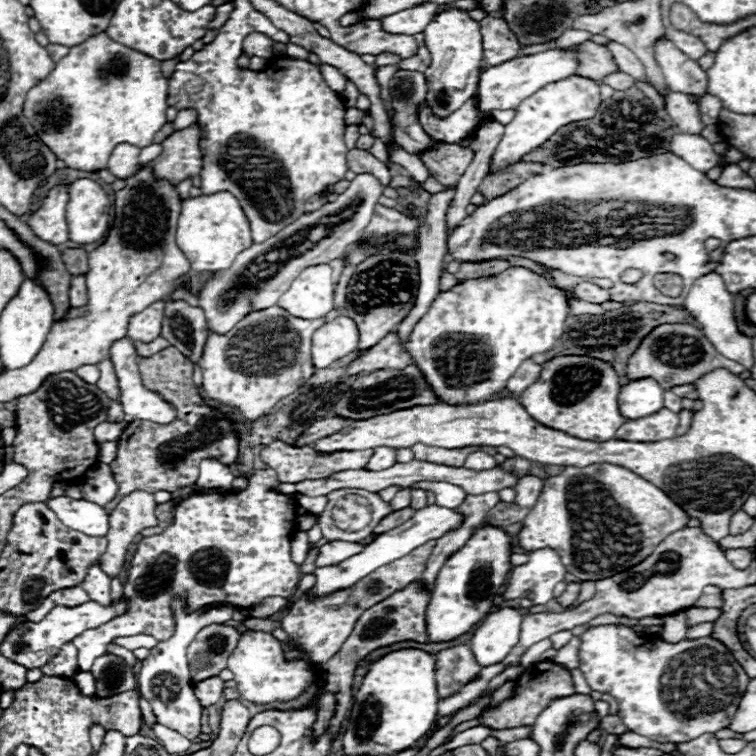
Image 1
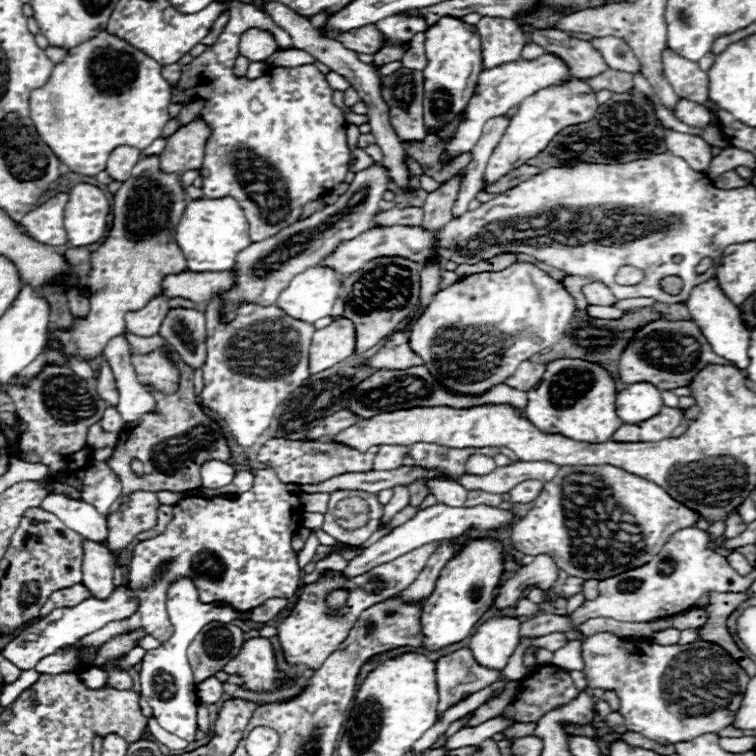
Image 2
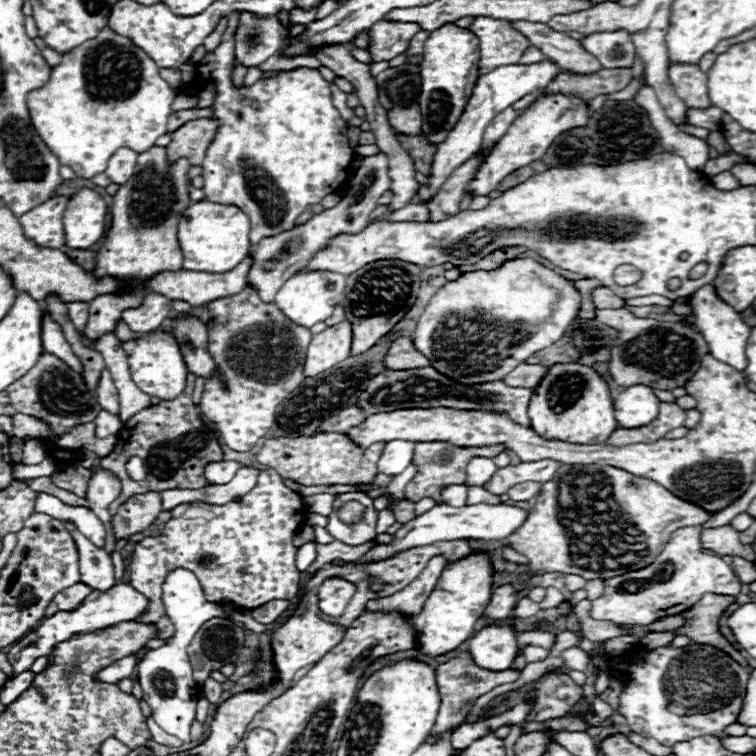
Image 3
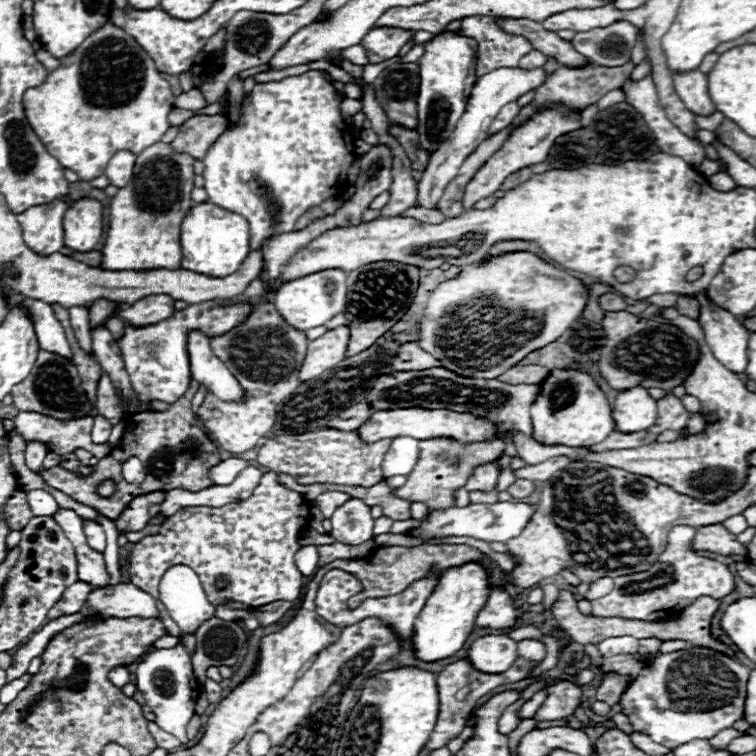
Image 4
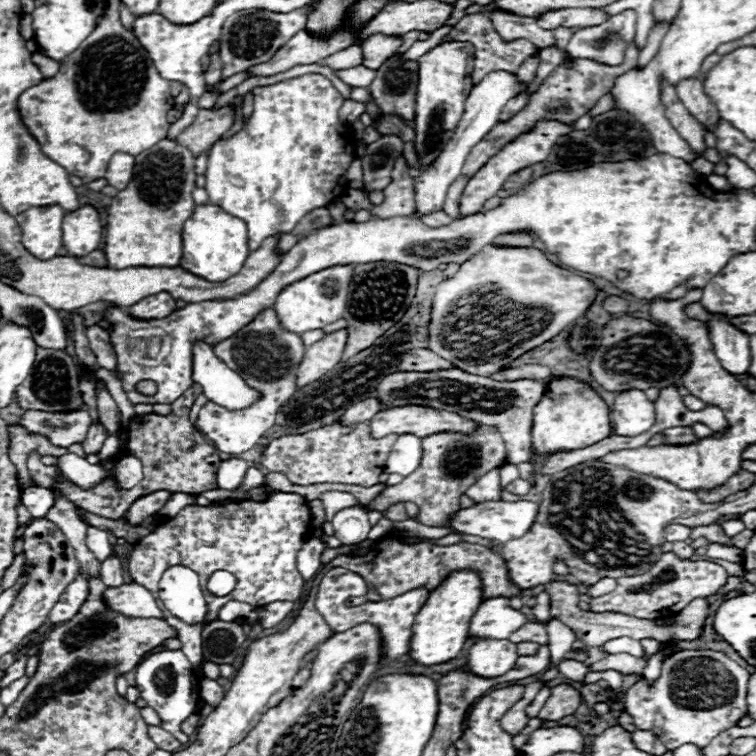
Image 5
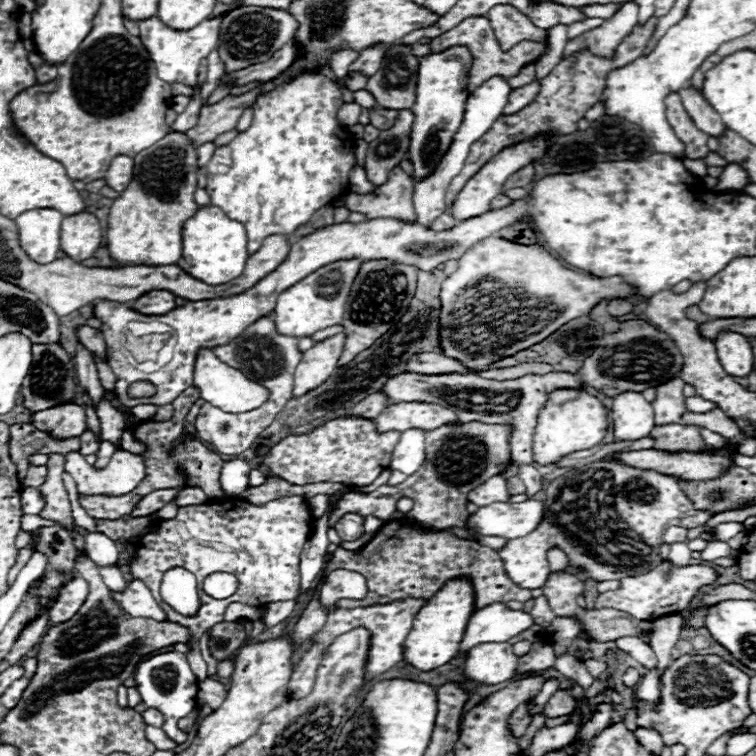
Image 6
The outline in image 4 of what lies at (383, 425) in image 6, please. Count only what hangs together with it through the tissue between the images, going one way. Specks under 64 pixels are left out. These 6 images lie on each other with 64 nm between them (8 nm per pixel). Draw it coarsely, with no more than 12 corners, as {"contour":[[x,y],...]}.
{"contour":[[398,408],[360,426],[366,442],[412,436],[474,442],[498,428],[462,412]]}

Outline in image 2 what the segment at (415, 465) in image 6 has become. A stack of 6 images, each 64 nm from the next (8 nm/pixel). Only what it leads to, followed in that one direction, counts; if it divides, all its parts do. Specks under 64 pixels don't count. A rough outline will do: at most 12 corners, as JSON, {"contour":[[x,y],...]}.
{"contour":[[402,444],[380,448],[374,470],[396,470],[404,466],[410,448]]}

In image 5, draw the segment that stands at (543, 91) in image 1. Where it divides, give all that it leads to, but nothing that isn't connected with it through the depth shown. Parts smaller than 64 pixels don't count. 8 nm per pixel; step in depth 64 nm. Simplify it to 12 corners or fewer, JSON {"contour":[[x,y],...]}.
{"contour":[[538,122],[506,144],[460,196],[460,218],[482,212],[506,178],[546,160],[570,128]]}

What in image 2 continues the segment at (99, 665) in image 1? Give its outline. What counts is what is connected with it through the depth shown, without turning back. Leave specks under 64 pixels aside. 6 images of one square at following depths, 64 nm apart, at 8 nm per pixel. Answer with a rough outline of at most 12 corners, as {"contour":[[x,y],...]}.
{"contour":[[110,670],[108,686],[132,690],[128,672]]}

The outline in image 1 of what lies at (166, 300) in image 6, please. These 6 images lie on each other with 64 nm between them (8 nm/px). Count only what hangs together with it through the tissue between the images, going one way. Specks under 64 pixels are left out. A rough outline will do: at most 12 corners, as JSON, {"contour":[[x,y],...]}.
{"contour":[[164,300],[130,316],[128,338],[150,342],[160,336]]}

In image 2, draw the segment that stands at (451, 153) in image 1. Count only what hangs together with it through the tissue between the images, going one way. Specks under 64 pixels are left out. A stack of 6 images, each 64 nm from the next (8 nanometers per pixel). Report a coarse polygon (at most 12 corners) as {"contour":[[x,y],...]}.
{"contour":[[428,134],[420,142],[402,142],[422,172],[446,182],[470,162],[470,154],[440,164],[444,140]]}

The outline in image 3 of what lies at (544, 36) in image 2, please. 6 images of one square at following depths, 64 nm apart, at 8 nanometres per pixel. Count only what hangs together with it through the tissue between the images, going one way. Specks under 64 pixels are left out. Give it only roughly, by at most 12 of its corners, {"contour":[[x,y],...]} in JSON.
{"contour":[[540,22],[512,24],[560,68],[588,74],[600,62],[578,40]]}

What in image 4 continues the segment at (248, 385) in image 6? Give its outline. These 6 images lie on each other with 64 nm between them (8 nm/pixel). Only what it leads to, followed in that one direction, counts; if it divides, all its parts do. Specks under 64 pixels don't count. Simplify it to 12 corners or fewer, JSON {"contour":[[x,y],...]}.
{"contour":[[188,336],[190,372],[224,402],[244,400],[244,388],[212,354],[208,338]]}

